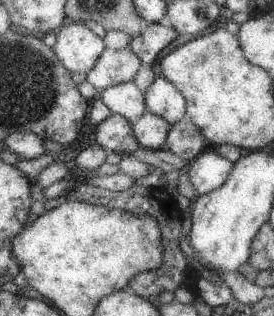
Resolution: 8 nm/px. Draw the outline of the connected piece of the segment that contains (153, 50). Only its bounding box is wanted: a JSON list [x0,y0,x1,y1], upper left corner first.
[128,22,178,65]

